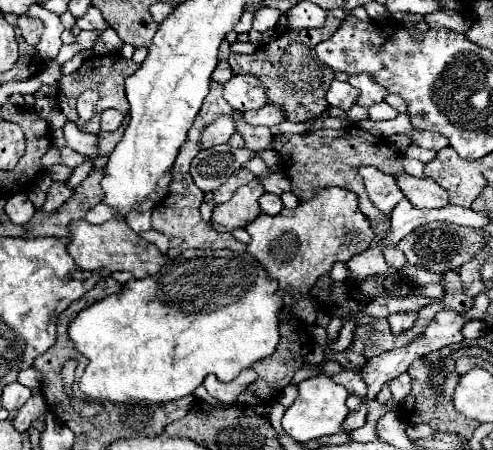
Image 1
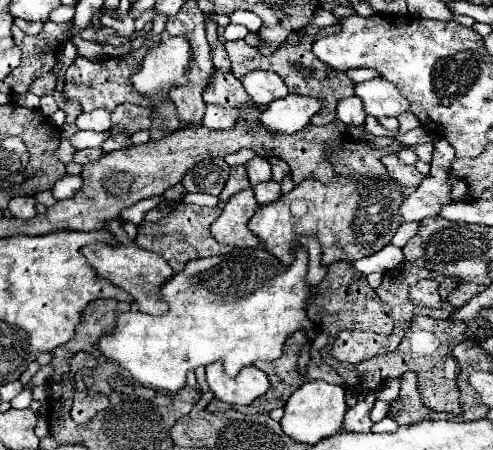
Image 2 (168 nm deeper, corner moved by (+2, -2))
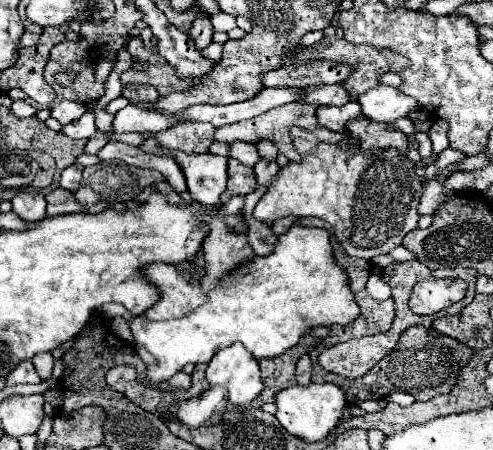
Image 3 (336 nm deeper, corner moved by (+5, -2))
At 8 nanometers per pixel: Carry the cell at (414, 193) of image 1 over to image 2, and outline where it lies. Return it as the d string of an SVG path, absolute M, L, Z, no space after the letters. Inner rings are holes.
M388 154L382 158L382 164L390 172L390 176L402 186L402 188L418 188L422 182L422 174L416 170L416 166L406 166L398 160L396 154Z

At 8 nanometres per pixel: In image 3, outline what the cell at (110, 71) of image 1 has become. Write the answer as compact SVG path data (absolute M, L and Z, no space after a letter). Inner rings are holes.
M131 38L133 42L133 56L145 60L147 64L147 70L145 72L131 72L127 70L125 72L125 84L153 84L159 94L169 94L169 92L181 92L181 90L187 90L187 86L191 84L189 78L179 78L175 74L175 68L171 68L167 64L167 60L163 60L163 56L157 56L157 54L151 54L143 48L141 44L141 38Z

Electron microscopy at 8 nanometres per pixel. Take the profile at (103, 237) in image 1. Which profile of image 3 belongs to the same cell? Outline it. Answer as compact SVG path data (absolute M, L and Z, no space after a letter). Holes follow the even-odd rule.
M151 264L145 276L161 290L161 300L151 306L145 316L149 320L171 320L185 316L207 302L207 294L199 282L189 282L171 264Z

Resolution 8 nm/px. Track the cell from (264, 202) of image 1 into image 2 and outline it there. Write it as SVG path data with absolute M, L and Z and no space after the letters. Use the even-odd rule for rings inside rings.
M270 180L268 184L254 186L254 196L256 196L256 200L258 200L260 206L266 206L266 204L276 202L280 198L280 194L282 194L280 192L280 184L274 182L274 180Z

